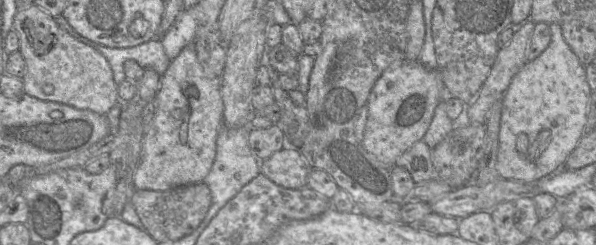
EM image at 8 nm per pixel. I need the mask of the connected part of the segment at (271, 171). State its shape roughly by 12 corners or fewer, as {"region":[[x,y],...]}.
{"region":[[280,149],[260,173],[284,188],[307,187],[311,168],[299,150]]}

